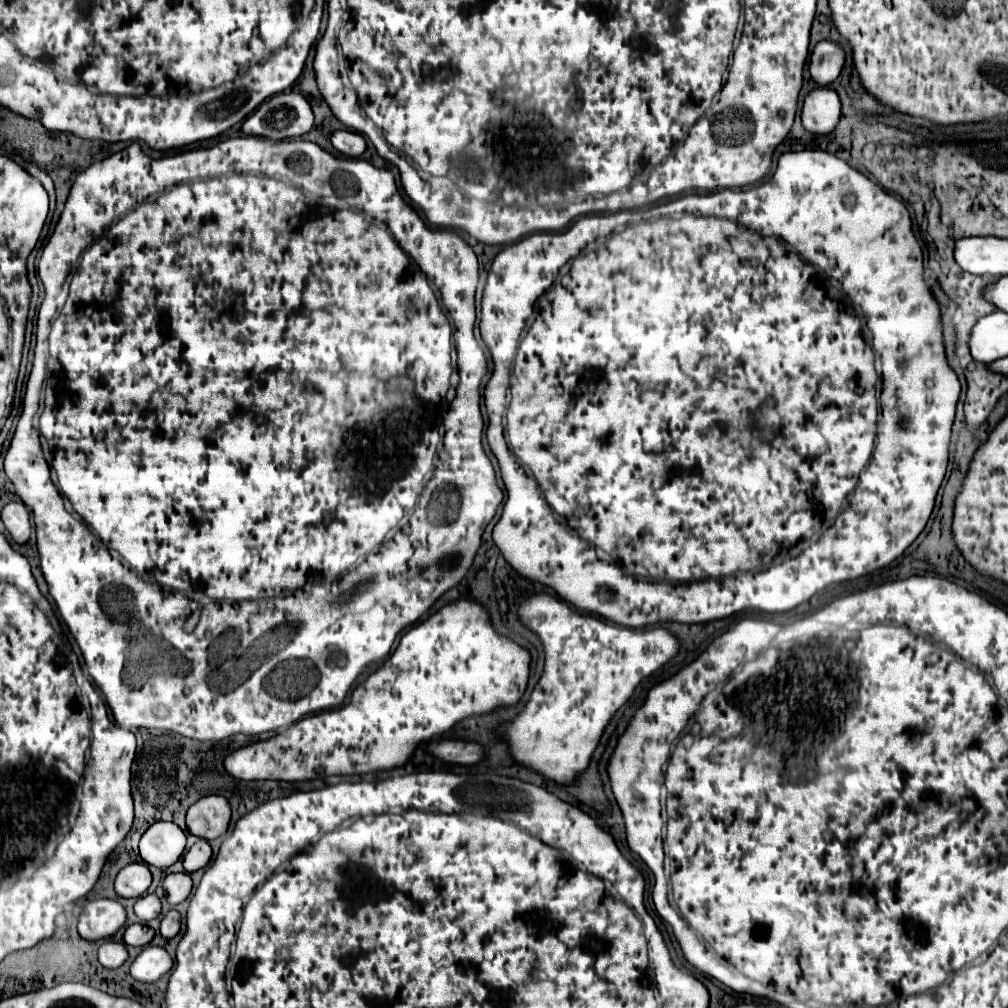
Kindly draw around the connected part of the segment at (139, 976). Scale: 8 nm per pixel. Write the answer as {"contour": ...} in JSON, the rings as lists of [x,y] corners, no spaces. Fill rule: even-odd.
{"contour":[[[143,946],[139,956],[131,962],[131,976],[139,982],[155,982],[173,966],[171,956],[159,946]]]}

